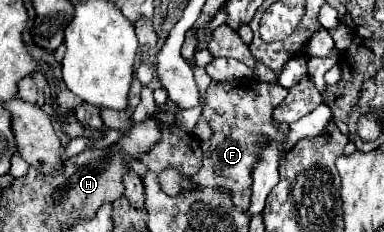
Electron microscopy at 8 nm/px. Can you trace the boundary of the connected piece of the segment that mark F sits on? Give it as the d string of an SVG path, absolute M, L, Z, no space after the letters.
M237 79L235 83L211 81L203 107L203 119L207 119L213 129L209 157L207 153L203 155L203 167L193 177L179 175L175 169L163 171L163 175L159 175L159 187L163 187L167 195L179 195L195 187L227 189L235 207L245 211L251 199L251 169L261 147L267 139L283 139L283 133L271 125L271 113L285 97L287 89L277 83L261 83L255 79Z

